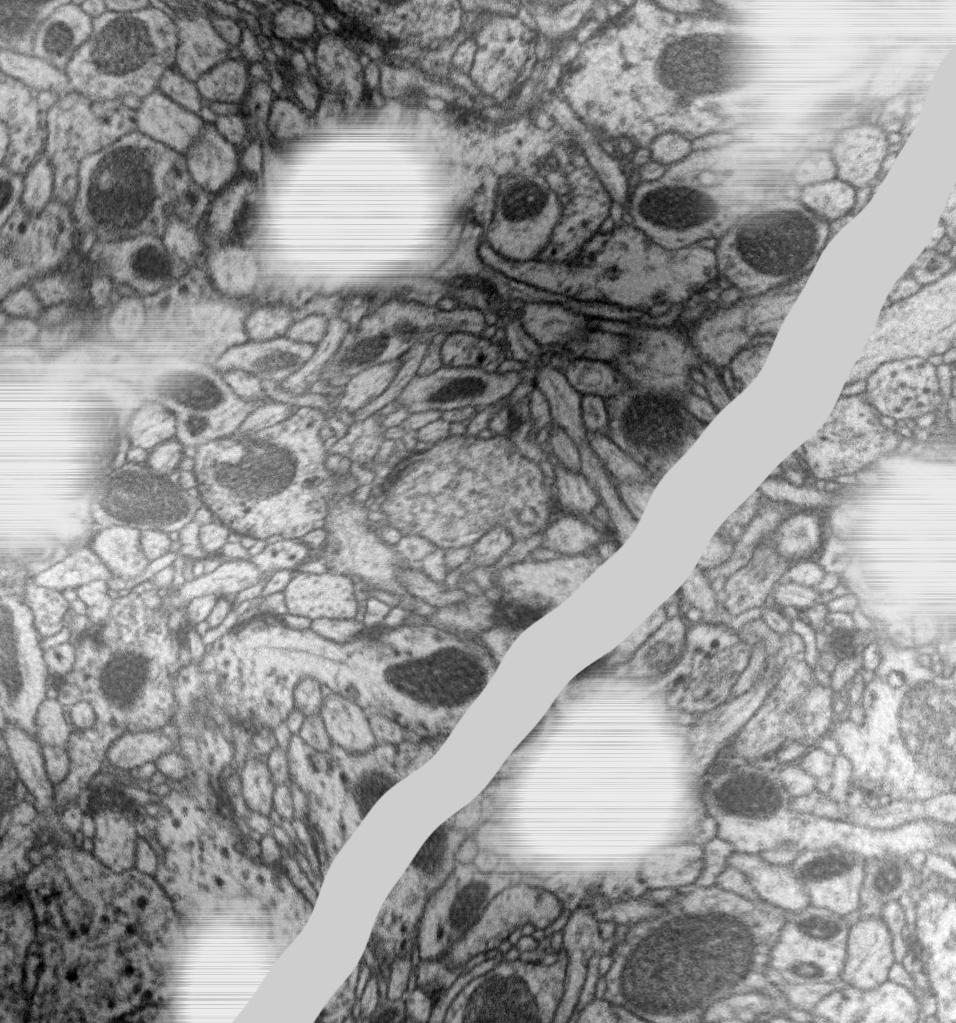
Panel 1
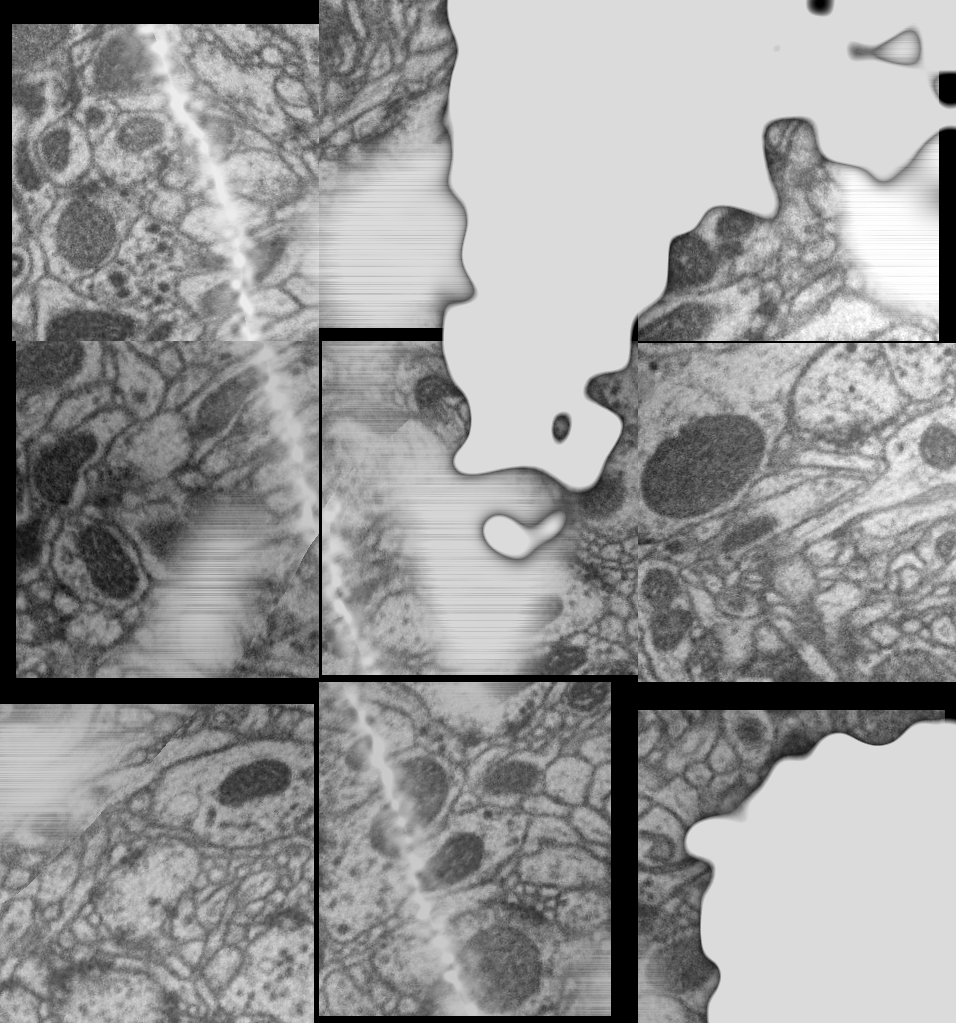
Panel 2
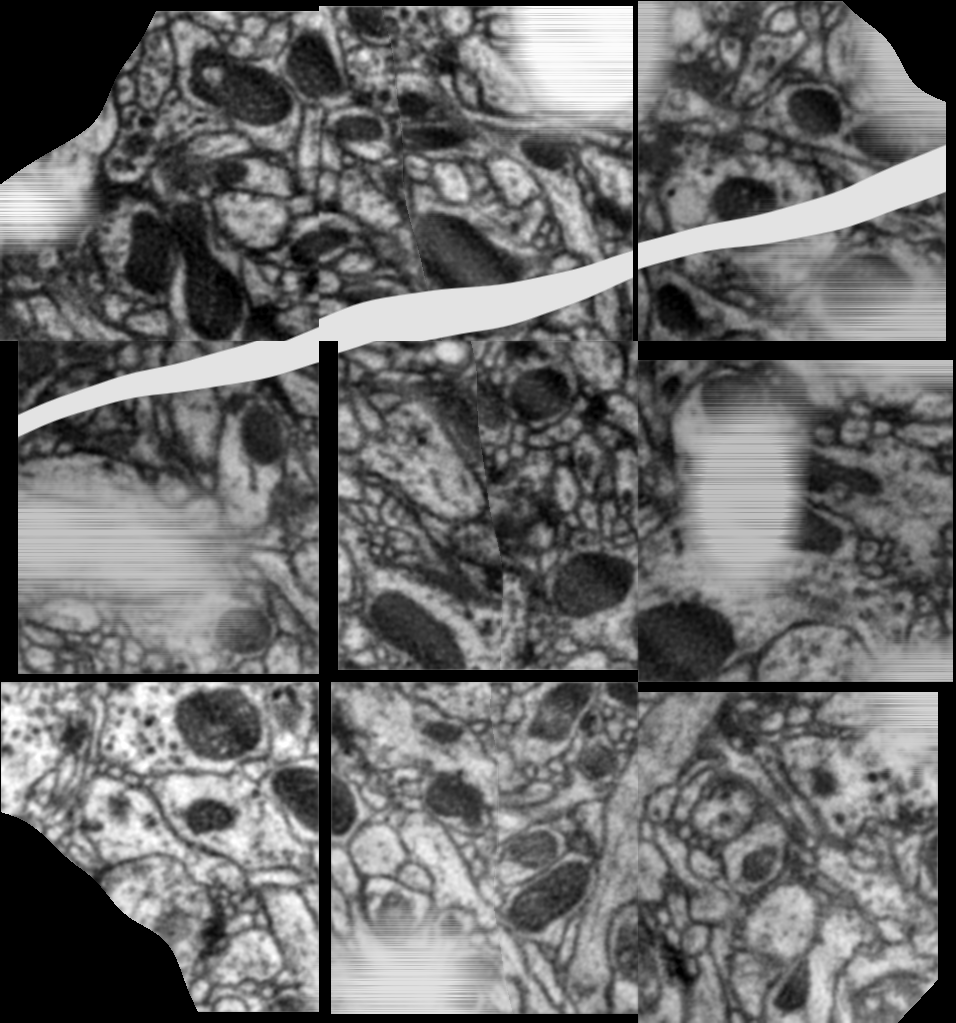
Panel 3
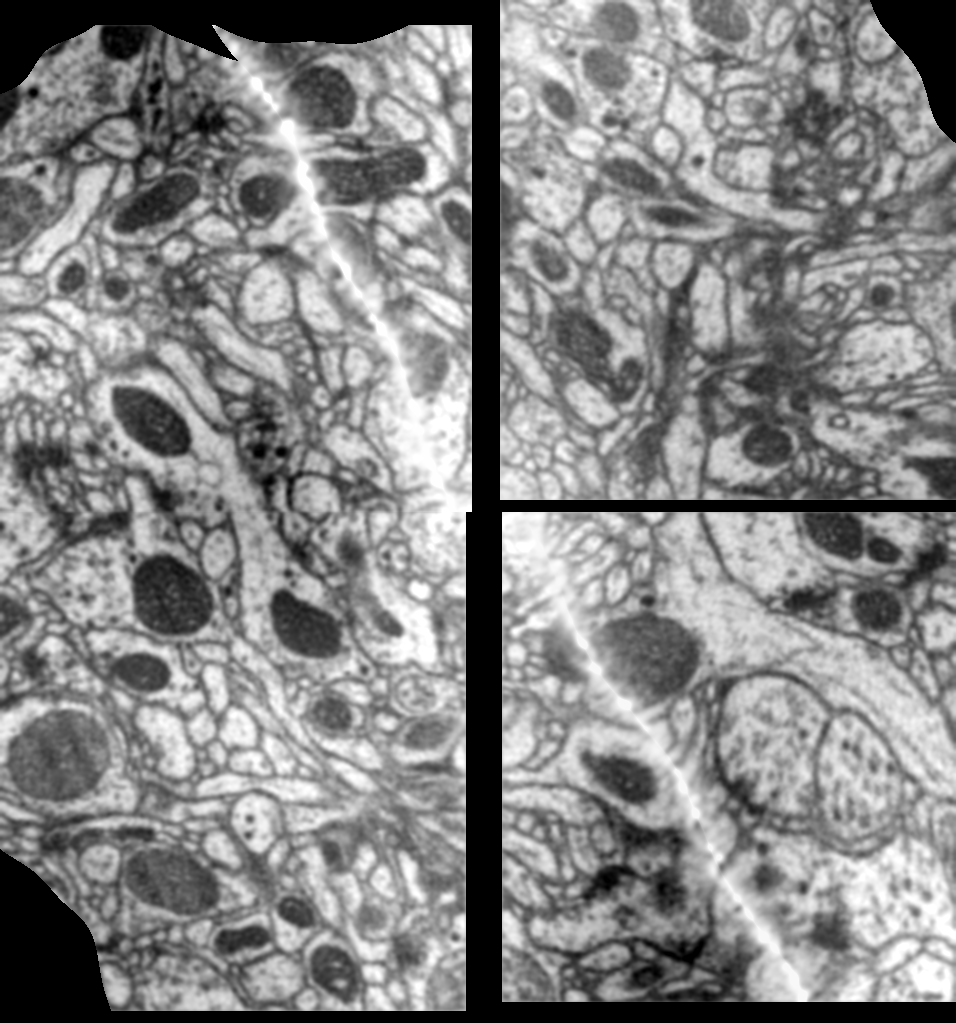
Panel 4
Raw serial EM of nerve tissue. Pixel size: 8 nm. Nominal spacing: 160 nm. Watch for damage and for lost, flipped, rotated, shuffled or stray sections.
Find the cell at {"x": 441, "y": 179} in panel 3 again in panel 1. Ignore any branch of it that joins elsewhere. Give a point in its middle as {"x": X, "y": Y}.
{"x": 235, "y": 271}

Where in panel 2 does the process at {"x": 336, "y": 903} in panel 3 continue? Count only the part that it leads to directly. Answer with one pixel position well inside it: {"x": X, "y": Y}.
{"x": 544, "y": 830}

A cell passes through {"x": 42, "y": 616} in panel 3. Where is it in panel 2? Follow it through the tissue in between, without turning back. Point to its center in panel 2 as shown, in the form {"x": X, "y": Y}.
{"x": 253, "y": 887}

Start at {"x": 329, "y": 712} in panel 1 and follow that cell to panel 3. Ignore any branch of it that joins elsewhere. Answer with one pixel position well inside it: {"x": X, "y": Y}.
{"x": 282, "y": 662}

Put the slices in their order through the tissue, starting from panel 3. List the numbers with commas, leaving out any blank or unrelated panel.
3, 2, 4, 1

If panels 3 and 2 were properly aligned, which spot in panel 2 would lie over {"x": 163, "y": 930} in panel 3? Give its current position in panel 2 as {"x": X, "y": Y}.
{"x": 502, "y": 972}

